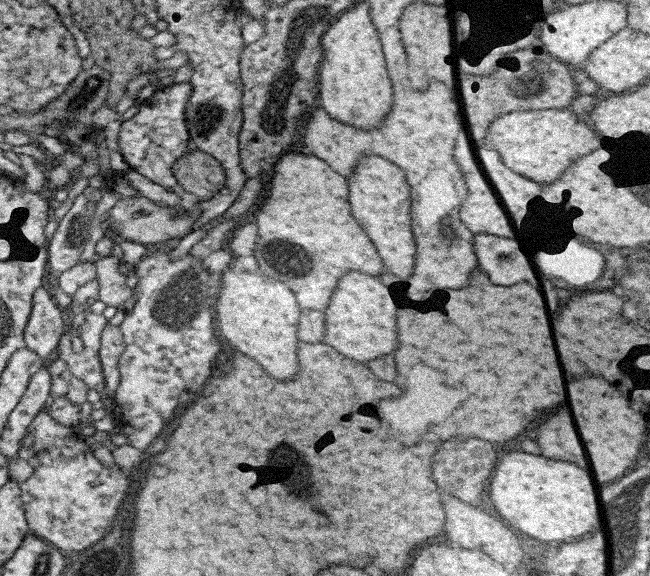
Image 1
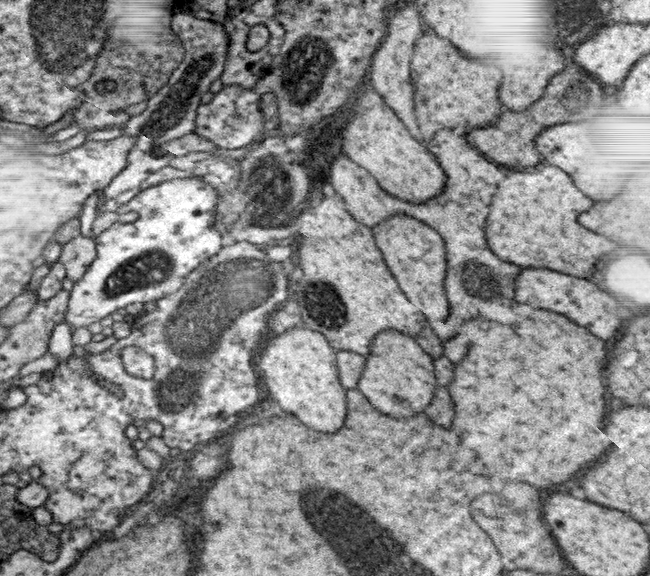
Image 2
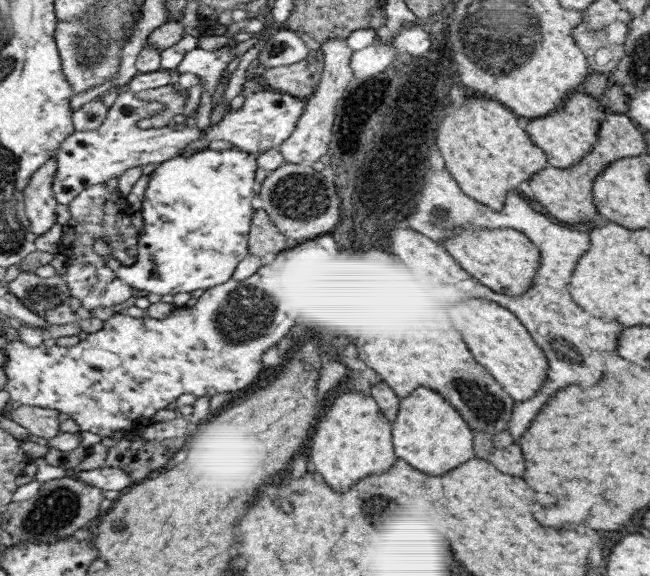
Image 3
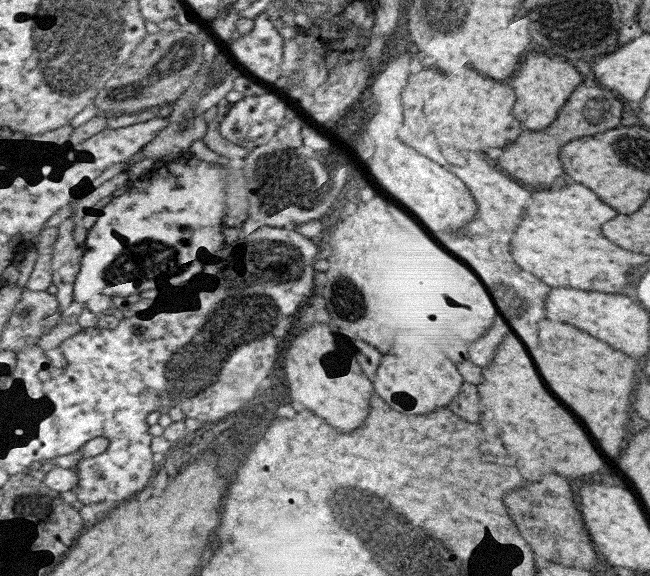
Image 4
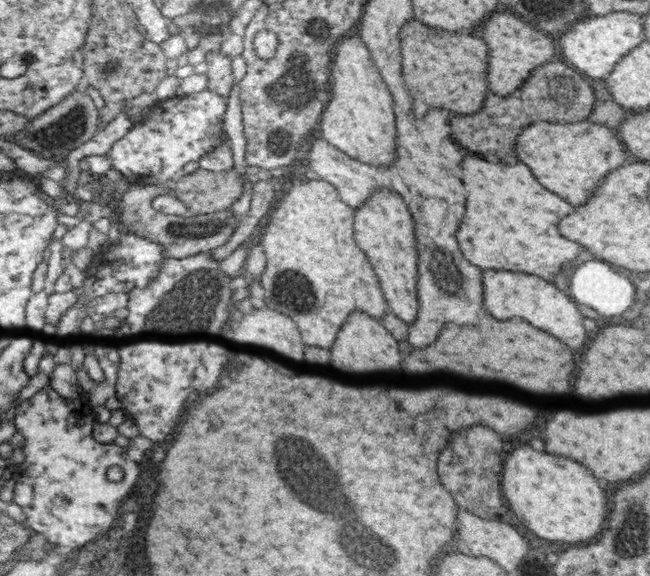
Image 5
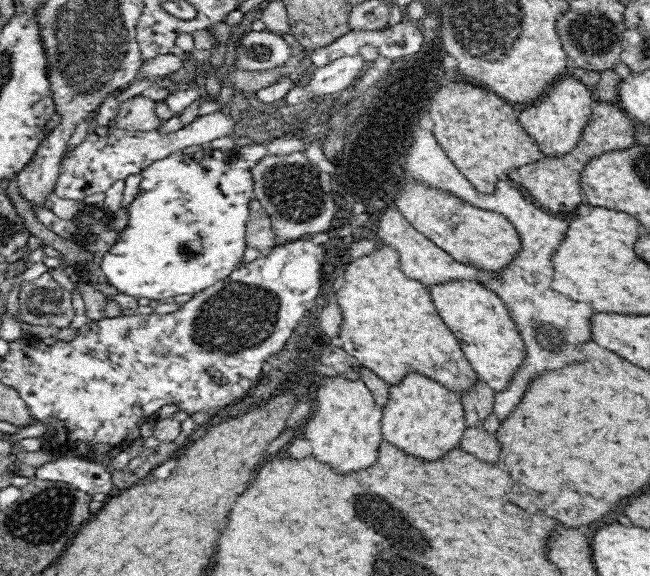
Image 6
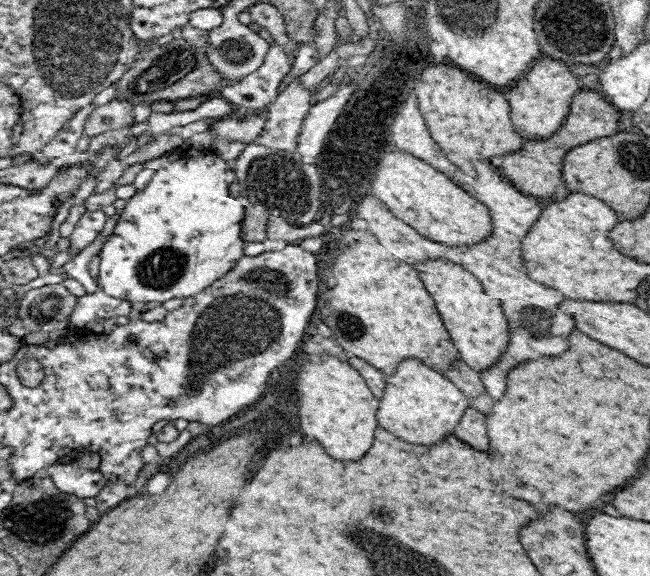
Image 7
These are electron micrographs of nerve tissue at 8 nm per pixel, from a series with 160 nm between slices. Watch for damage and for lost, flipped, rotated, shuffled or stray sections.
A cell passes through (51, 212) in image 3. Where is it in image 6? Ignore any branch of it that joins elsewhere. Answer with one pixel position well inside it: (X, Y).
(88, 26)

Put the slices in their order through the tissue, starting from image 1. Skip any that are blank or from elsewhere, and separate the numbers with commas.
1, 5, 2, 4, 7, 6, 3

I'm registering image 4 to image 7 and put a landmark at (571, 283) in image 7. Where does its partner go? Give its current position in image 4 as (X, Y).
(582, 285)

